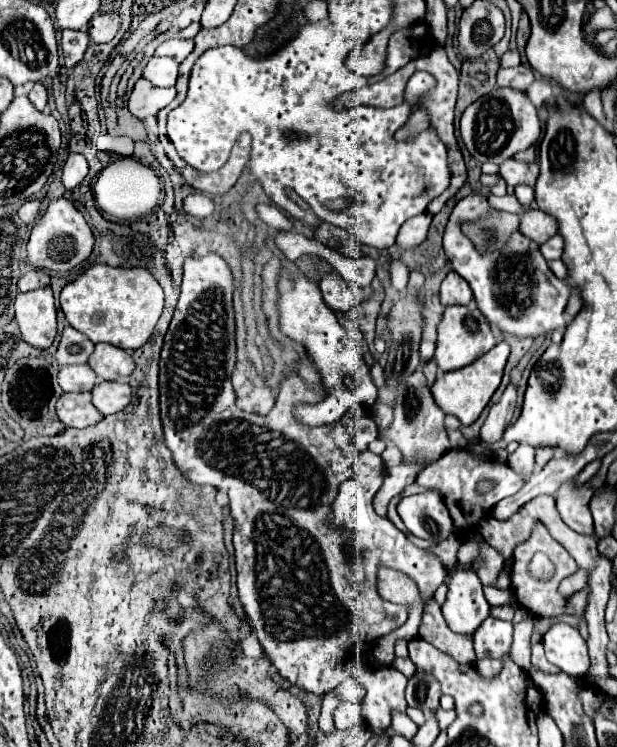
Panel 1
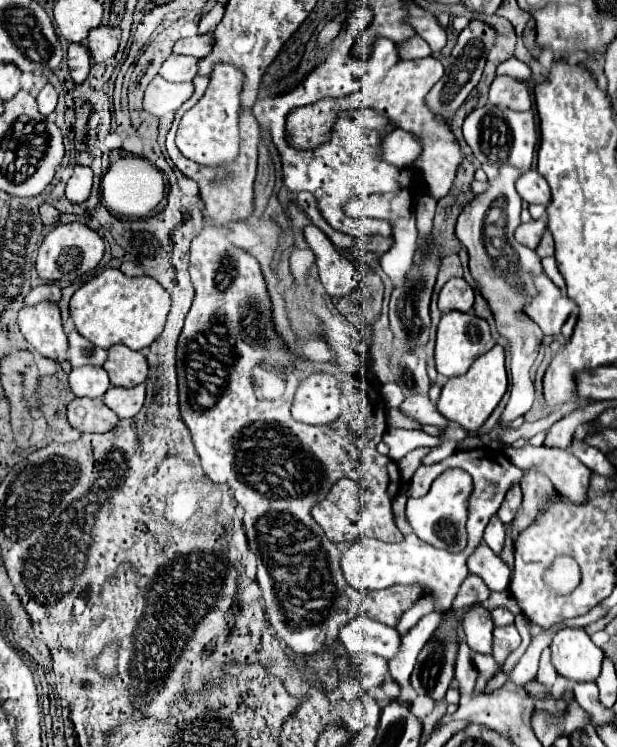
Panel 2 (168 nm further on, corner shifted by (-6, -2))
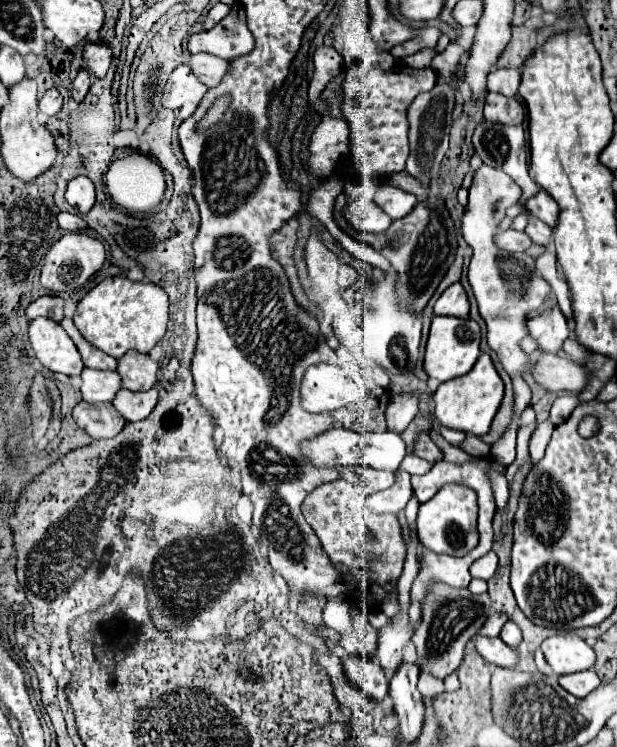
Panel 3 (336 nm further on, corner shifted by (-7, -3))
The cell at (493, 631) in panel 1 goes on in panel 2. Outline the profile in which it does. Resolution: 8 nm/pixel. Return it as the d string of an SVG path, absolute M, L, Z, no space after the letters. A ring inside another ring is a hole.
M515 624L501 626L493 630L493 658L503 664L505 658L521 644L521 636L515 628Z

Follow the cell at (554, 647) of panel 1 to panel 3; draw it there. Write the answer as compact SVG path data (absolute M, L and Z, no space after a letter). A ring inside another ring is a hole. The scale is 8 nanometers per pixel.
M560 633L548 637L542 643L542 651L548 665L558 675L588 671L596 665L594 649L576 633Z

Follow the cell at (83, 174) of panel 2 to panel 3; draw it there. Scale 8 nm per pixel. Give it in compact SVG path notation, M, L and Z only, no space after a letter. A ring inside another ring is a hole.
M74 177L68 181L66 201L80 213L88 213L94 207L94 183L88 177Z

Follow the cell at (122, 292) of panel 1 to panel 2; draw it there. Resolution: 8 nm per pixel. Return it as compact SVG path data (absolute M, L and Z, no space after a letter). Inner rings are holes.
M105 270L73 294L69 310L73 314L77 332L83 338L87 338L89 342L93 342L95 346L109 350L115 344L125 344L131 350L143 350L145 346L151 346L151 342L161 334L161 330L165 326L165 318L169 314L169 306L171 306L169 292L157 280L153 280L149 276L129 278L121 270Z

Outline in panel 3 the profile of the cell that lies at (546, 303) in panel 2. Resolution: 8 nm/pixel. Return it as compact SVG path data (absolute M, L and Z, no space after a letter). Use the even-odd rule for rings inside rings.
M558 305L528 319L528 329L530 329L530 335L538 341L540 349L548 353L560 351L564 339L570 335L568 319L564 317Z

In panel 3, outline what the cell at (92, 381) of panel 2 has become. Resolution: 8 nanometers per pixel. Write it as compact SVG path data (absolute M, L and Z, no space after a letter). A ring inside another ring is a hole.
M84 369L82 371L82 399L88 403L112 401L120 385L120 375L116 371L100 371L100 369Z

